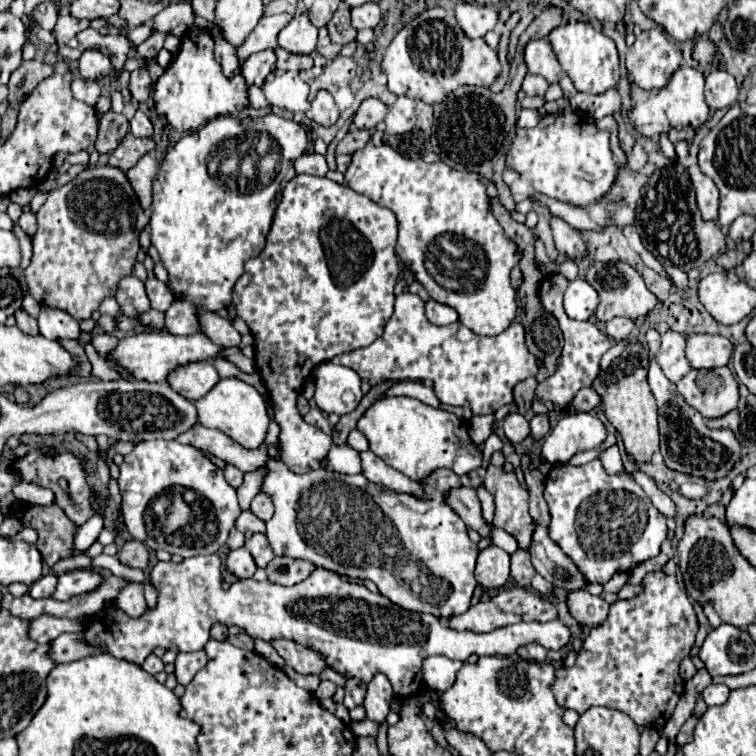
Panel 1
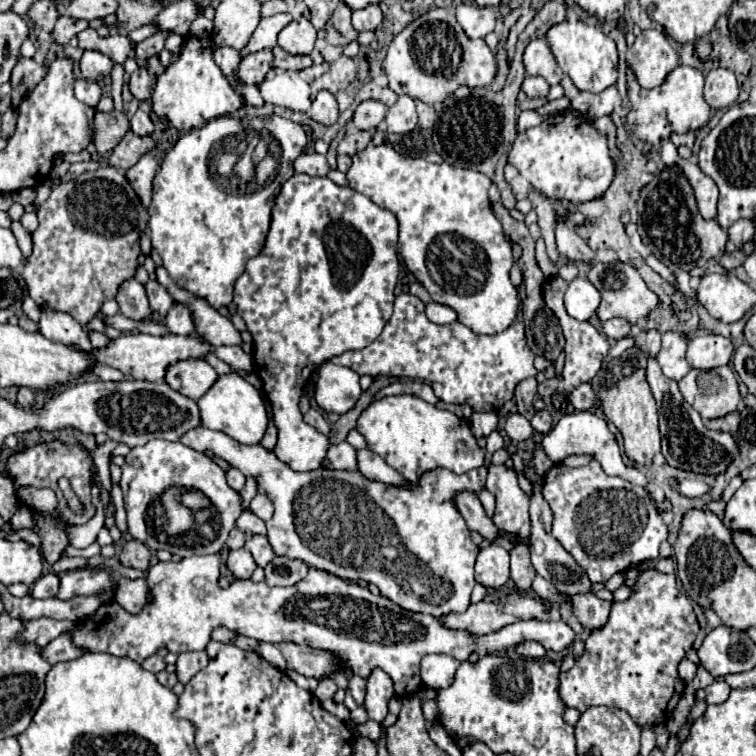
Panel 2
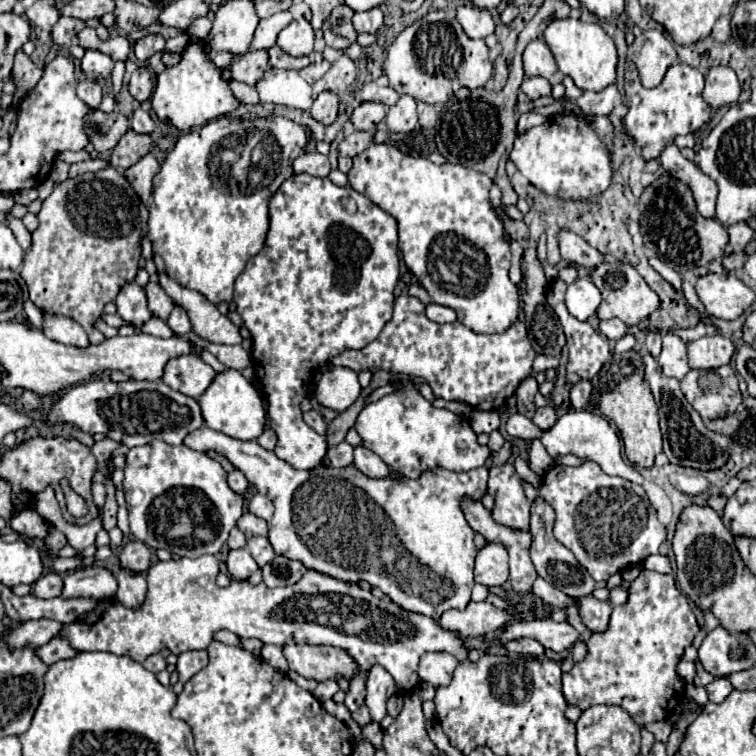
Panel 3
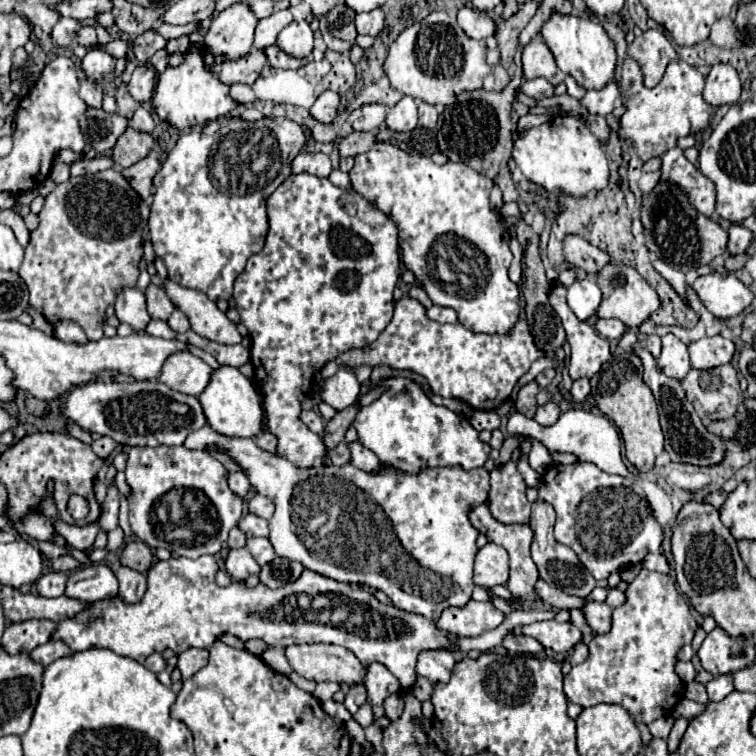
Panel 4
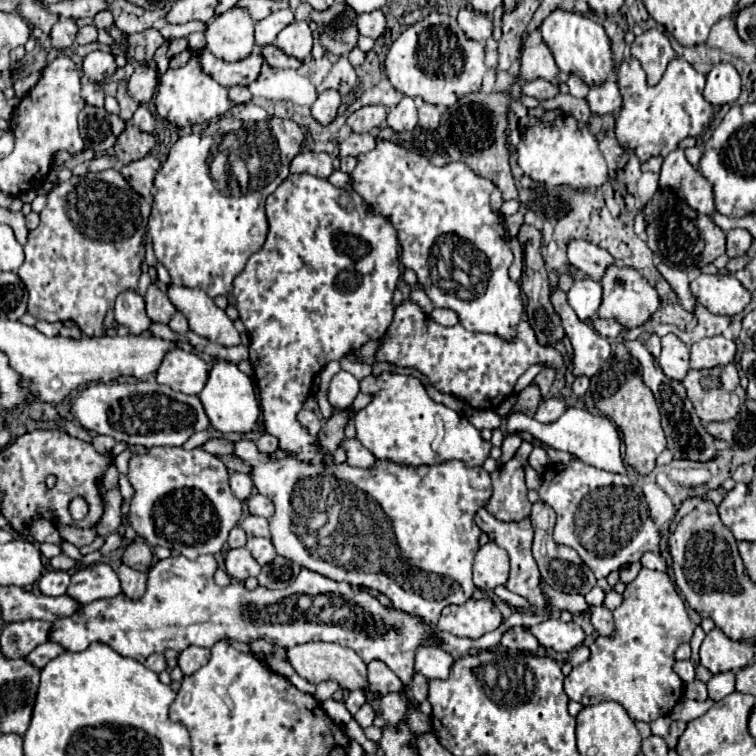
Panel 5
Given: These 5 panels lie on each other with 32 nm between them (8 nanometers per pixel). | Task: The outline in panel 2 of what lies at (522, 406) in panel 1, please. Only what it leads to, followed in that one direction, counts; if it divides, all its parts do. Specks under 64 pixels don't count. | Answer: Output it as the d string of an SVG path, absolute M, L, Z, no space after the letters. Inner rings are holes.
M526 378L522 380L518 386L516 386L516 392L514 392L514 398L516 398L516 406L518 406L518 412L522 416L526 416L528 420L534 416L534 396L536 396L536 386L538 382L534 378Z

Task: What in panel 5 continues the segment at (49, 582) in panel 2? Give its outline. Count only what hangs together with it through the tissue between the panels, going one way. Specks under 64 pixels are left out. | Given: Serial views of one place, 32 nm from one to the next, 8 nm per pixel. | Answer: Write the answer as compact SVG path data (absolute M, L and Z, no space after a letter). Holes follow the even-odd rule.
M52 570L52 572L46 572L40 578L38 588L46 596L62 596L62 594L66 594L68 584L70 584L70 572L62 572L62 570L56 572L56 570Z

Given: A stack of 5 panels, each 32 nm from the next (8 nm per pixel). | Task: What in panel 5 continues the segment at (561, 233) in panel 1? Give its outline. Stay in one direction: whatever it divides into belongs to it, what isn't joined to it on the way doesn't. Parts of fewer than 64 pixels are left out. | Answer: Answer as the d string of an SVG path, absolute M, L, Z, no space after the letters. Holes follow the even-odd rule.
M572 240L568 244L568 258L572 268L582 270L586 276L594 278L596 282L600 282L600 276L604 276L606 268L614 264L614 258L606 250L586 240Z

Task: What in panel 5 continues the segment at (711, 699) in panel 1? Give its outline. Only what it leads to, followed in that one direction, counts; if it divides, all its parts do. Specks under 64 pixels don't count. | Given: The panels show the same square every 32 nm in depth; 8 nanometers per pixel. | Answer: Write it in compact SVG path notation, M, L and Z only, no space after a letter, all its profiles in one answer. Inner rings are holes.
M722 672L722 674L714 674L708 682L708 696L714 700L722 700L724 696L728 696L734 690L736 684L736 674L734 672Z

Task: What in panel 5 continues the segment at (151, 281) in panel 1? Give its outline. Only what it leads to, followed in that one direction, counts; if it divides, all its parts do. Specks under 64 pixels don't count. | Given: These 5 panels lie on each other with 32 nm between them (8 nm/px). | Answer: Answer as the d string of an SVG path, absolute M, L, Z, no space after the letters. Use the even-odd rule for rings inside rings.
M150 284L148 292L144 296L144 302L146 302L146 314L152 322L168 324L168 320L172 320L172 316L176 314L176 308L168 300L166 292L160 290L156 284Z

